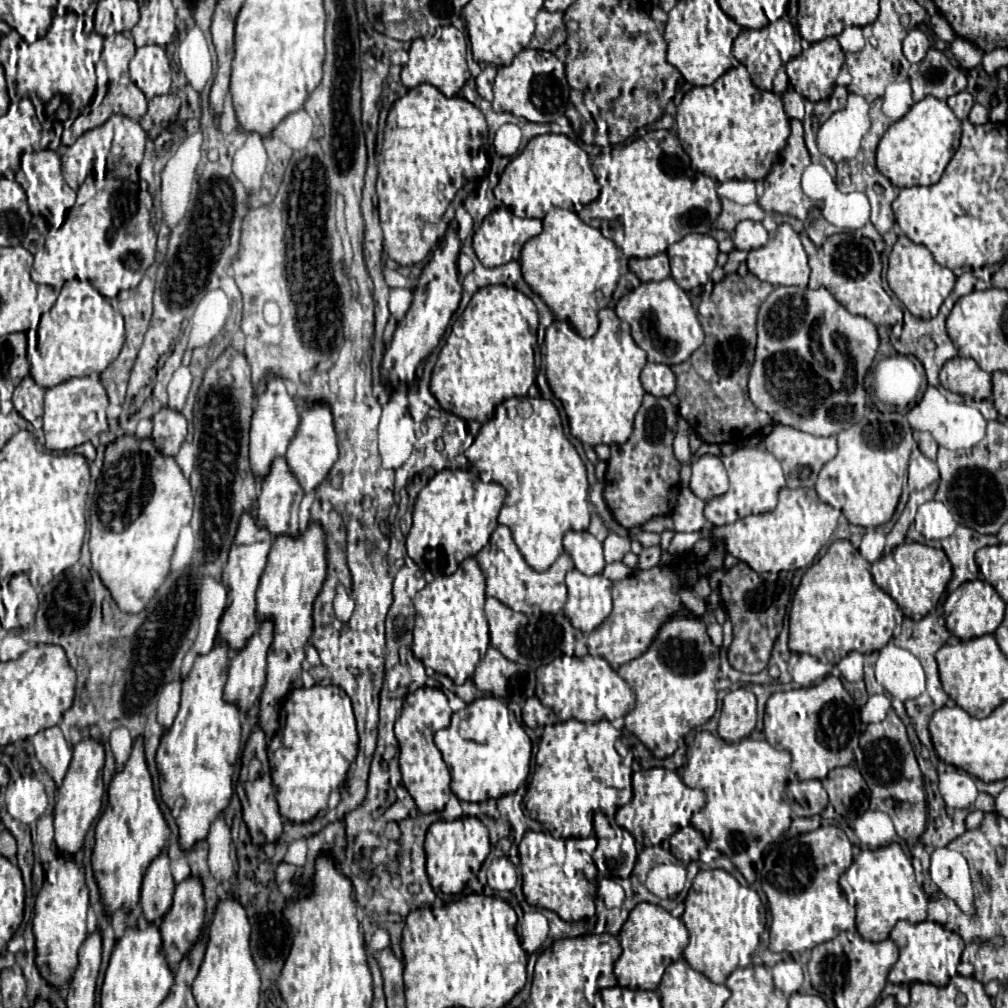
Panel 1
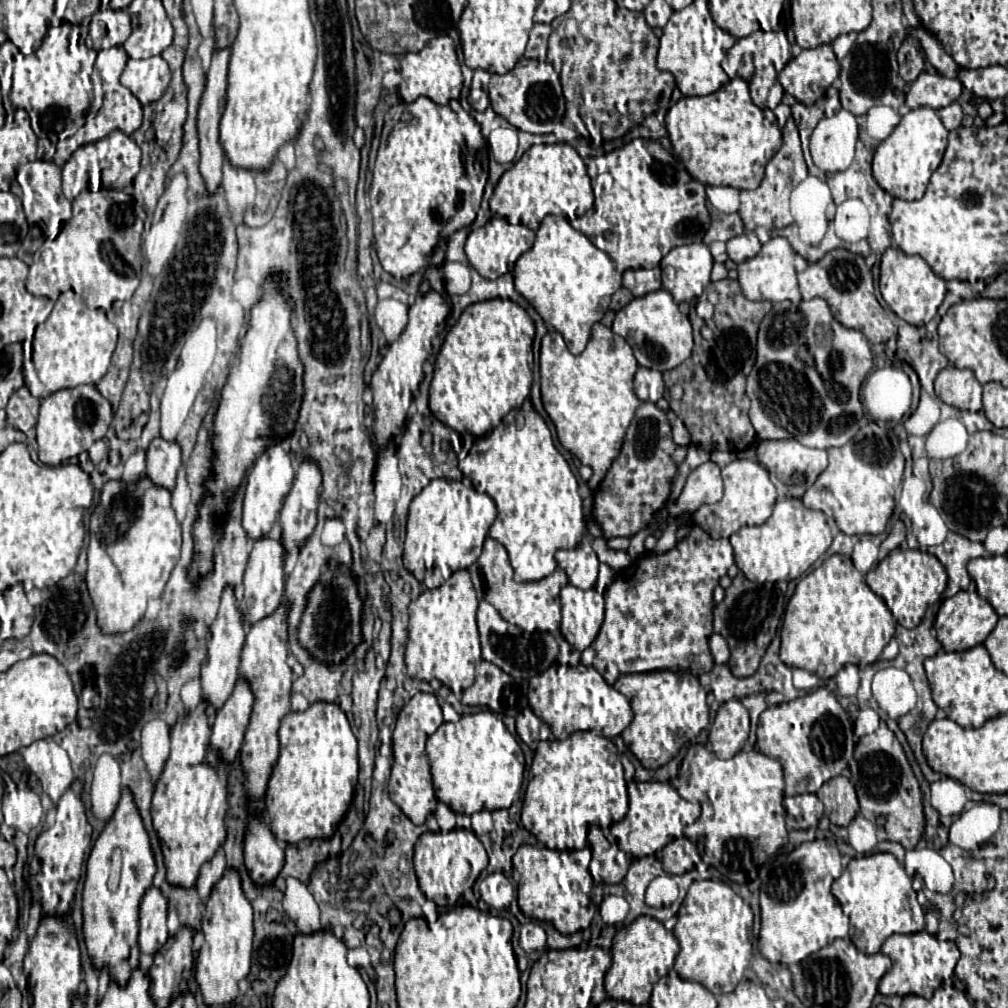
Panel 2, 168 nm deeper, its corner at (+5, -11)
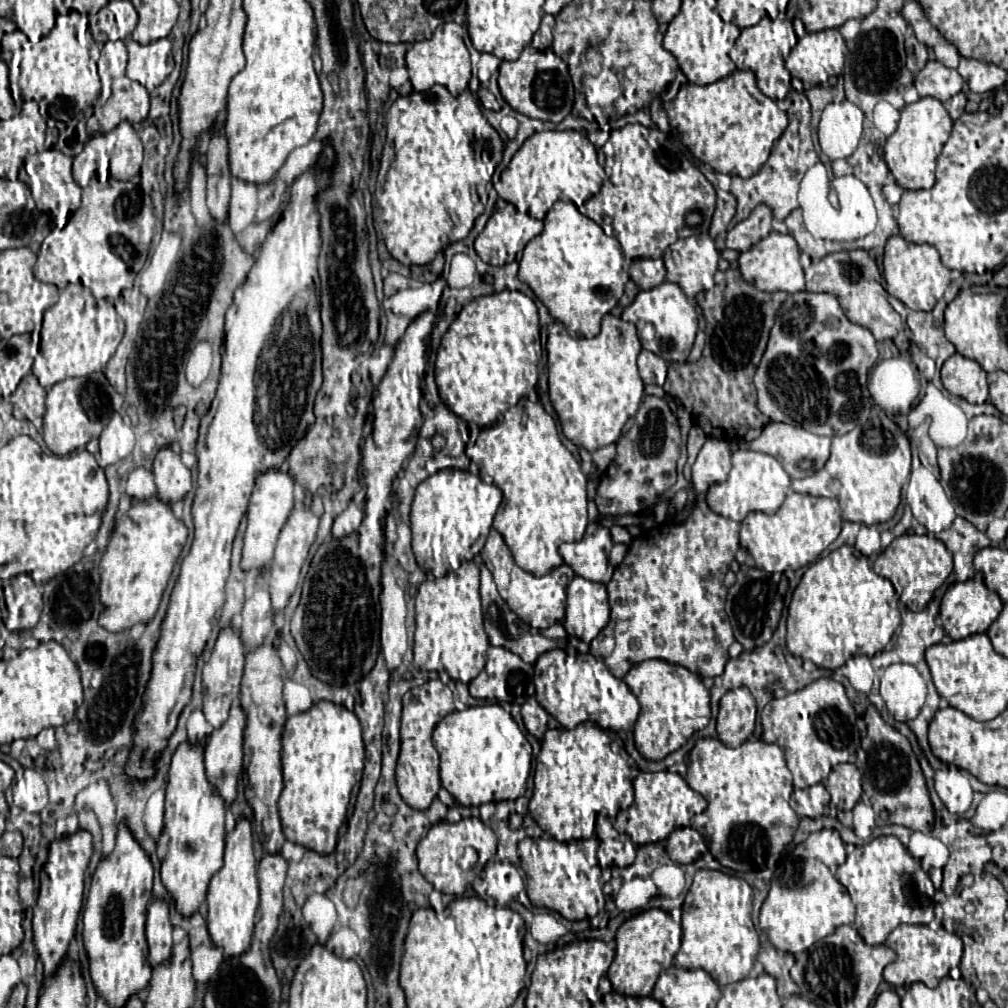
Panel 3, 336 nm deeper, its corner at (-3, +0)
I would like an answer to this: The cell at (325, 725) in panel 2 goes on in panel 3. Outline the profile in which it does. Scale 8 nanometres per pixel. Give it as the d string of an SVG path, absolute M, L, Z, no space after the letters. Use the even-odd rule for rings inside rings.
M317 702L307 712L295 714L285 722L285 736L281 740L281 768L283 768L283 792L279 796L279 816L283 824L283 834L289 842L301 844L307 850L319 854L331 854L335 850L339 828L347 818L349 798L355 782L361 780L363 774L363 736L361 724L353 712L345 706L337 706L333 702Z

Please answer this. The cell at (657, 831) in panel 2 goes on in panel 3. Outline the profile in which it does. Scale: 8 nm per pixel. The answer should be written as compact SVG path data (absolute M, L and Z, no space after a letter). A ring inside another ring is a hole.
M669 771L641 772L633 780L633 788L635 804L625 812L628 821L624 832L635 846L665 840L673 830L689 826L691 818L707 808L707 802L699 792L691 790L679 774Z

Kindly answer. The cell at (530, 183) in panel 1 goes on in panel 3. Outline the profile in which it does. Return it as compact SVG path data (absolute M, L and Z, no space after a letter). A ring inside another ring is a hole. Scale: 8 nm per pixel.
M547 130L529 136L515 152L500 180L494 184L499 197L511 202L519 212L527 212L543 220L547 210L557 200L571 200L581 206L601 190L605 170L597 162L597 150L583 132L577 130Z

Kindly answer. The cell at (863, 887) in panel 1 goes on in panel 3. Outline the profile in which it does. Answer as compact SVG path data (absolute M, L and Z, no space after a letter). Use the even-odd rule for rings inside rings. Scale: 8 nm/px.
M877 836L869 844L857 846L835 876L849 890L856 907L855 928L867 944L883 944L899 924L929 924L933 920L933 882L895 836Z

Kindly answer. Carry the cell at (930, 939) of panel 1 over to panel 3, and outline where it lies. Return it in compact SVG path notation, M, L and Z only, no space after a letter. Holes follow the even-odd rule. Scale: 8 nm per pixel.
M901 924L887 936L885 946L897 952L897 960L883 970L885 982L893 986L909 986L913 982L923 982L929 988L935 988L953 966L959 966L963 954L963 942L959 936L943 928L931 930L929 926Z

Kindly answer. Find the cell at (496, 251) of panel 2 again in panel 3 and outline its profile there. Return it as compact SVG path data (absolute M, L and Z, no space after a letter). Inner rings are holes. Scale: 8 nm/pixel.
M505 204L493 212L485 230L475 240L479 258L491 266L503 266L517 258L525 244L541 234L543 222L529 214L517 212L513 204Z

